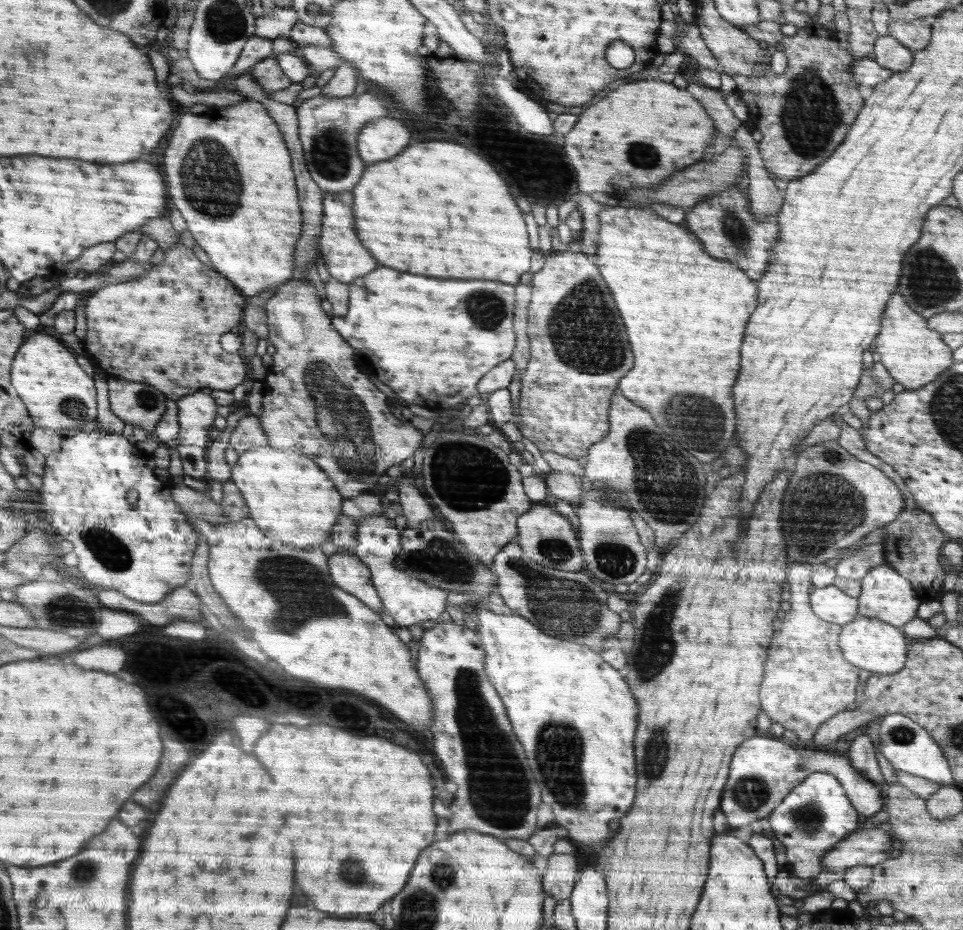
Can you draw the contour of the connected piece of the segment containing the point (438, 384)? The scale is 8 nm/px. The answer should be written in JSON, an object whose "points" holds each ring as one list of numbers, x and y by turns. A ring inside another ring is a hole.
{"points":[[380,266,378,270,374,270,374,274,366,274,366,278,358,278,358,282,350,282,349,286,349,305,348,312,345,316,333,316,333,326,340,332,342,338,354,346,354,351,358,356,362,356,364,364,368,366,368,372,372,376,376,376,380,382,384,382,386,386,390,386,392,390,396,390,396,394,404,400,408,400,410,404,418,404,418,406,430,406,432,402,438,408,450,408,456,406,460,402,464,402,468,396,476,396,476,382,488,372,494,369,496,364,510,359,510,354,514,350,514,305,515,285,510,283,498,282,498,280,438,280,438,278,430,278,430,276,420,276,420,274,406,274,406,272,398,272,386,266]]}

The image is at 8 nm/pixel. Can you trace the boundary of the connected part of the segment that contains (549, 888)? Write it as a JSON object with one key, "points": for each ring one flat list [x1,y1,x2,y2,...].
{"points":[[574,853,550,855,544,880,546,894,556,902,570,898,578,872,578,860]]}

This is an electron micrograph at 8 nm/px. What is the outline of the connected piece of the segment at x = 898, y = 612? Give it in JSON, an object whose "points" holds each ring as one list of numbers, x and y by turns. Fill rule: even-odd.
{"points":[[887,564,870,569,861,580,861,591,857,602,860,604,859,613,868,618,878,618,880,621,892,623,895,627,902,628,912,618,916,617,916,612,921,600,913,588,913,584,900,571,894,570]]}

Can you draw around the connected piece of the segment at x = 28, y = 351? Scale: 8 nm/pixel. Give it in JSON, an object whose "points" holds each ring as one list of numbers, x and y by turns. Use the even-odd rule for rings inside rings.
{"points":[[44,332,26,340,15,358,12,382,37,427,69,434,94,425,98,418,98,388,96,379,80,366,76,354,62,342]]}

